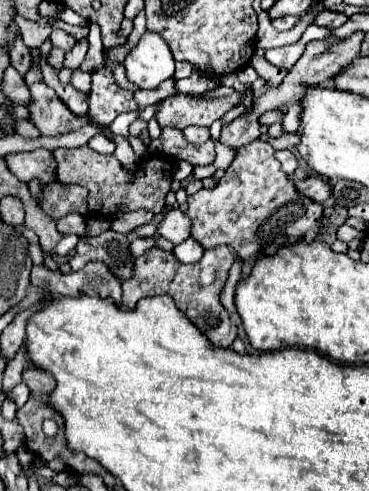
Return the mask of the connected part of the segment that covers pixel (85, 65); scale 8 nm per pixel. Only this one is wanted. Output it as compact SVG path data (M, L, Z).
M93 21L89 25L89 53L85 57L85 61L81 63L81 71L89 71L95 73L97 69L101 69L105 65L103 61L103 41L101 41L101 33L99 33L99 25Z

